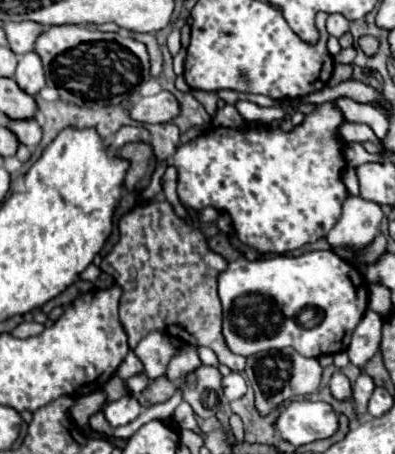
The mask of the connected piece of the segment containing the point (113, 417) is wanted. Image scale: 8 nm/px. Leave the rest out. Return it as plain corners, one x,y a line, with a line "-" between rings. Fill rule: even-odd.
125,395
113,403
107,403
103,413
111,427
119,427
119,425
127,425
129,421
133,421
141,413
141,405
135,397

